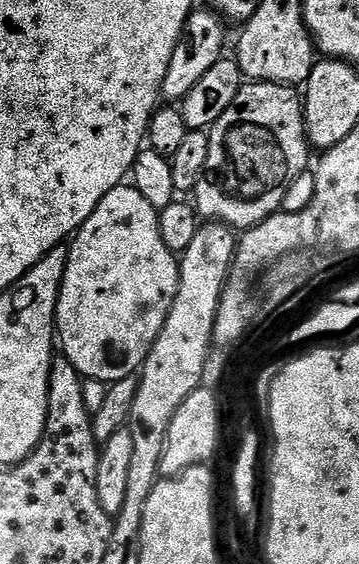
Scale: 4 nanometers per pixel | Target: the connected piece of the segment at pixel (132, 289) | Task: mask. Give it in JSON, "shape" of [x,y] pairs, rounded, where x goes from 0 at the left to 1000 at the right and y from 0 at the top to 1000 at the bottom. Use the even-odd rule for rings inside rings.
{"shape":[[[334,330],[304,337],[304,344],[292,344],[292,351],[281,351],[270,372],[259,372],[259,379],[248,379],[242,392],[220,402],[217,411],[195,427],[187,449],[187,477],[181,479],[181,493],[164,516],[164,534],[153,551],[153,578],[159,583],[159,610],[173,629],[234,670],[284,674],[290,681],[306,684],[323,681],[337,670],[368,665],[379,656],[396,654],[401,638],[421,626],[421,615],[429,613],[457,571],[465,569],[465,551],[474,550],[476,537],[487,532],[487,523],[499,512],[499,461],[490,449],[476,447],[471,436],[460,436],[460,422],[448,422],[443,378],[446,371],[415,365],[404,344],[384,340],[373,330]],[[309,617],[323,617],[343,629],[343,638],[309,638]]]}

